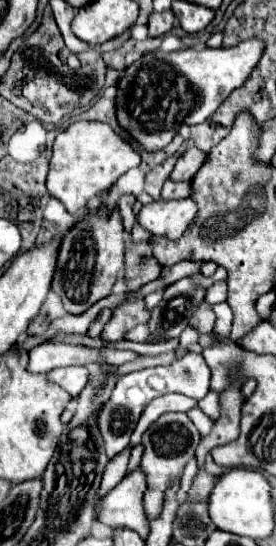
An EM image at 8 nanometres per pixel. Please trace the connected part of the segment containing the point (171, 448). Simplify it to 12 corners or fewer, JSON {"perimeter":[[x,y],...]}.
{"perimeter":[[182,412],[162,414],[142,436],[144,510],[194,456],[200,432]]}

